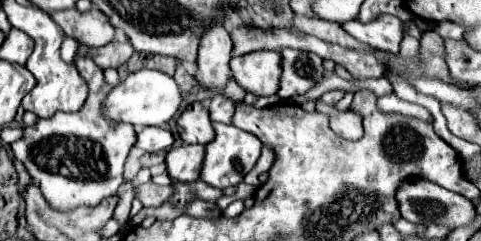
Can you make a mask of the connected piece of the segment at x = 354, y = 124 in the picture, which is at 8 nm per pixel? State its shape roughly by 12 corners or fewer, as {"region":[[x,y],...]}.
{"region":[[316,100],[330,114],[330,128],[346,138],[362,138],[362,118]]}

